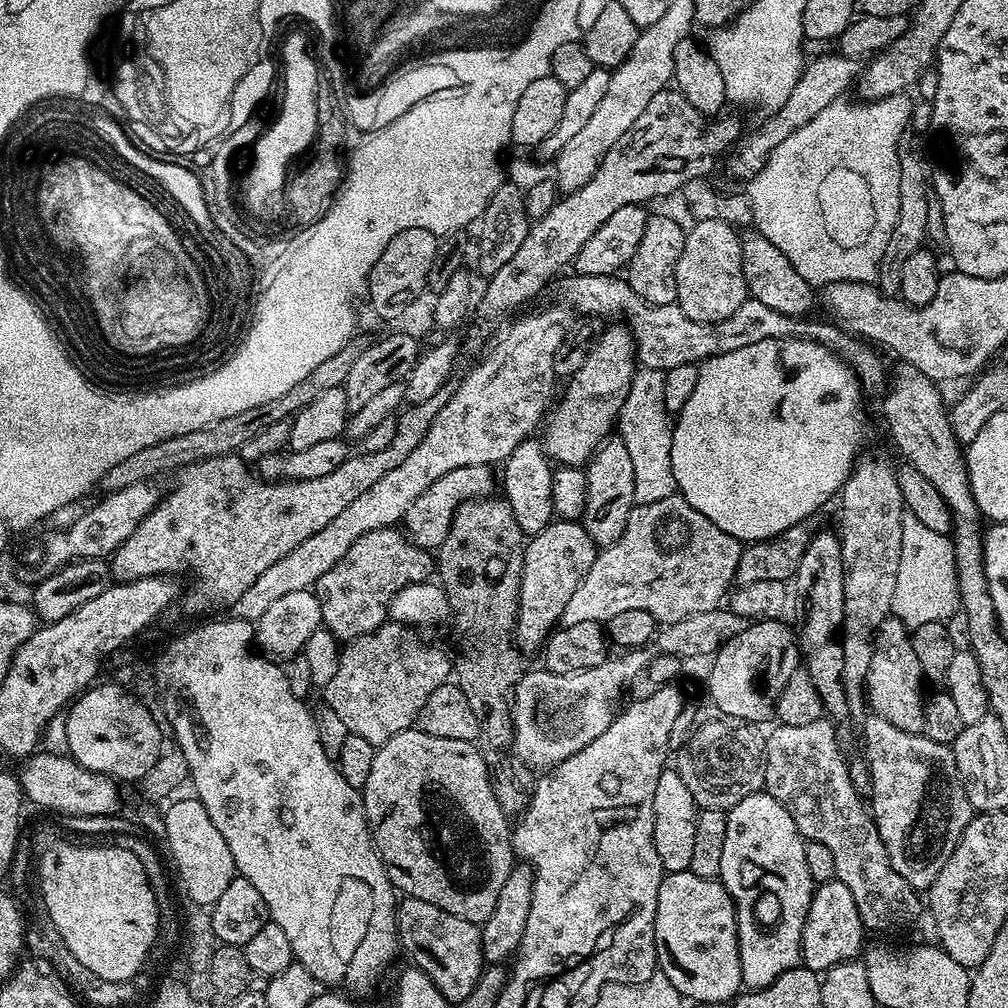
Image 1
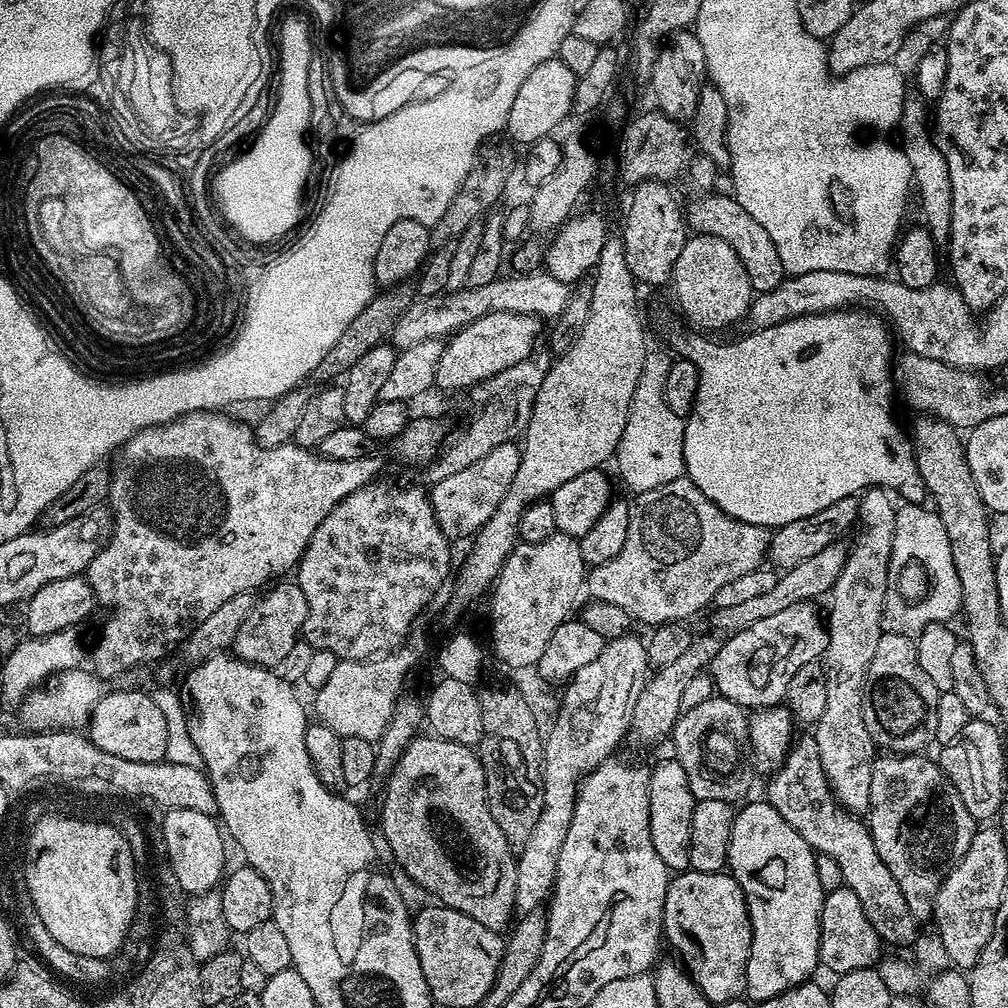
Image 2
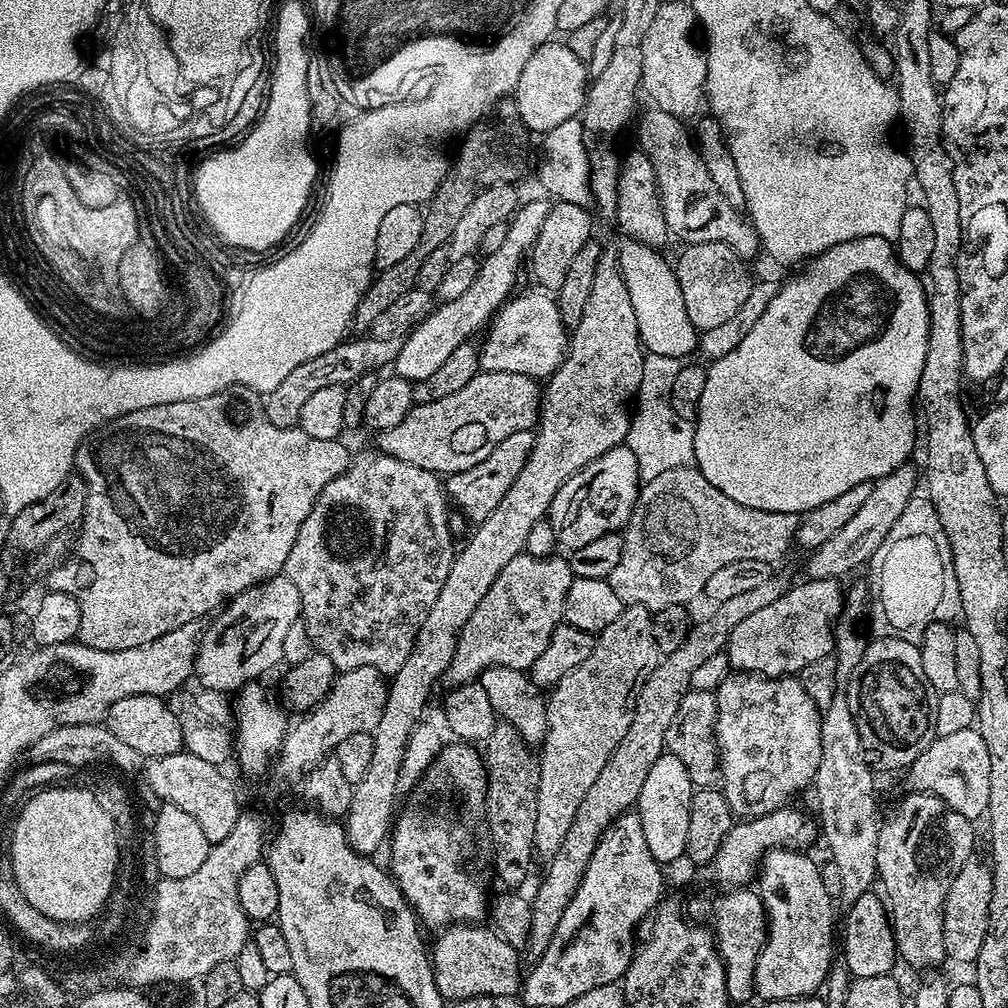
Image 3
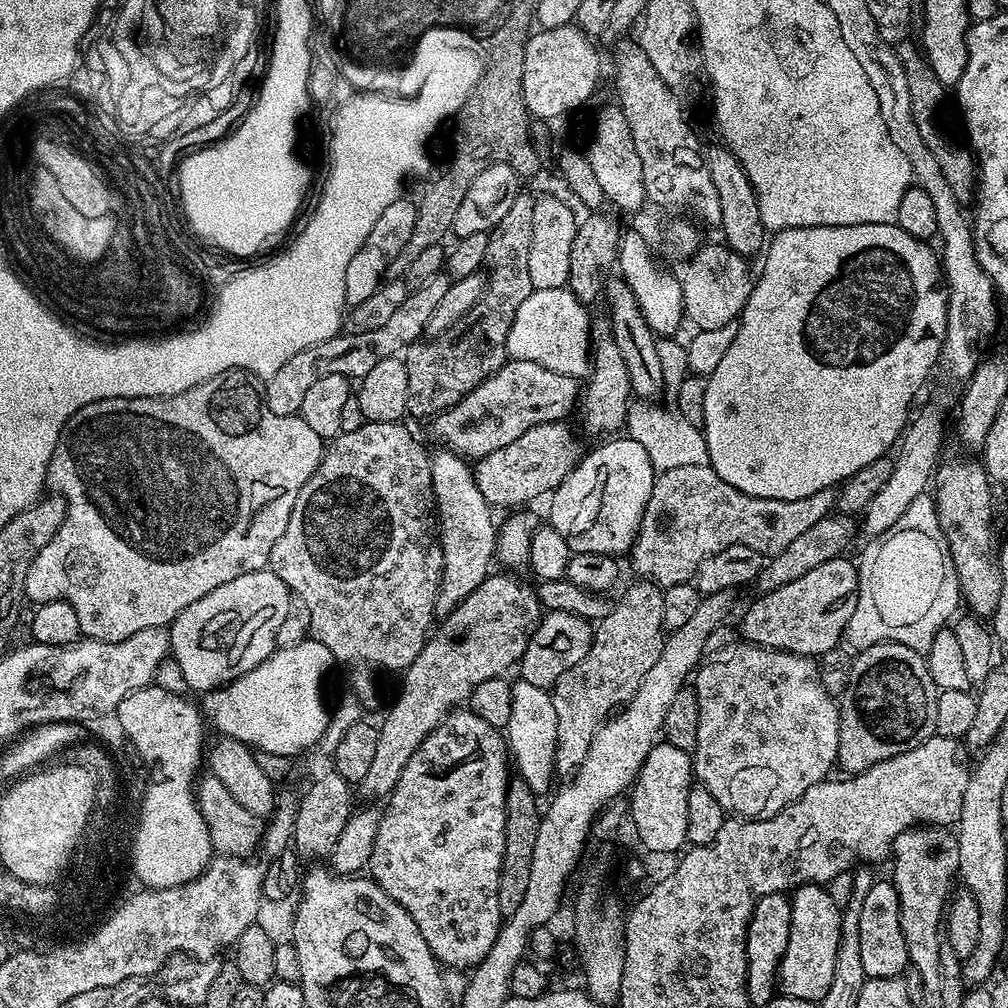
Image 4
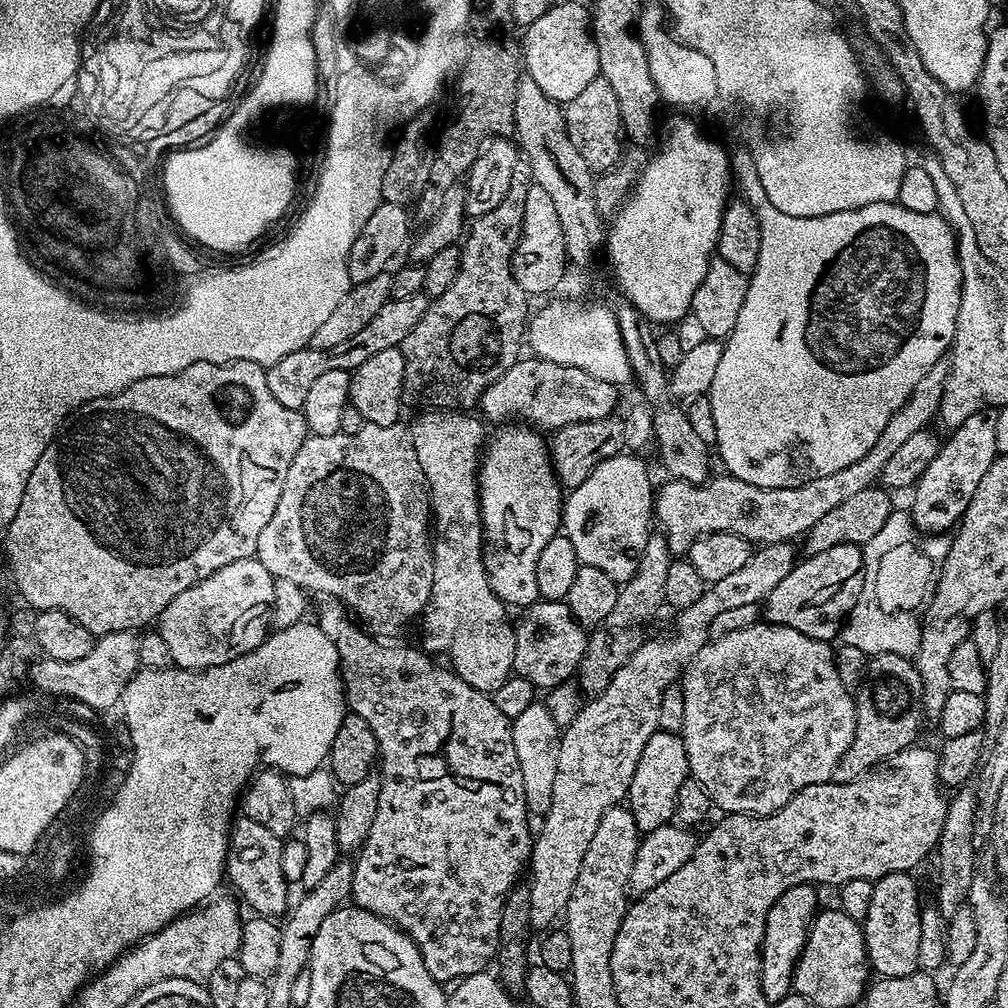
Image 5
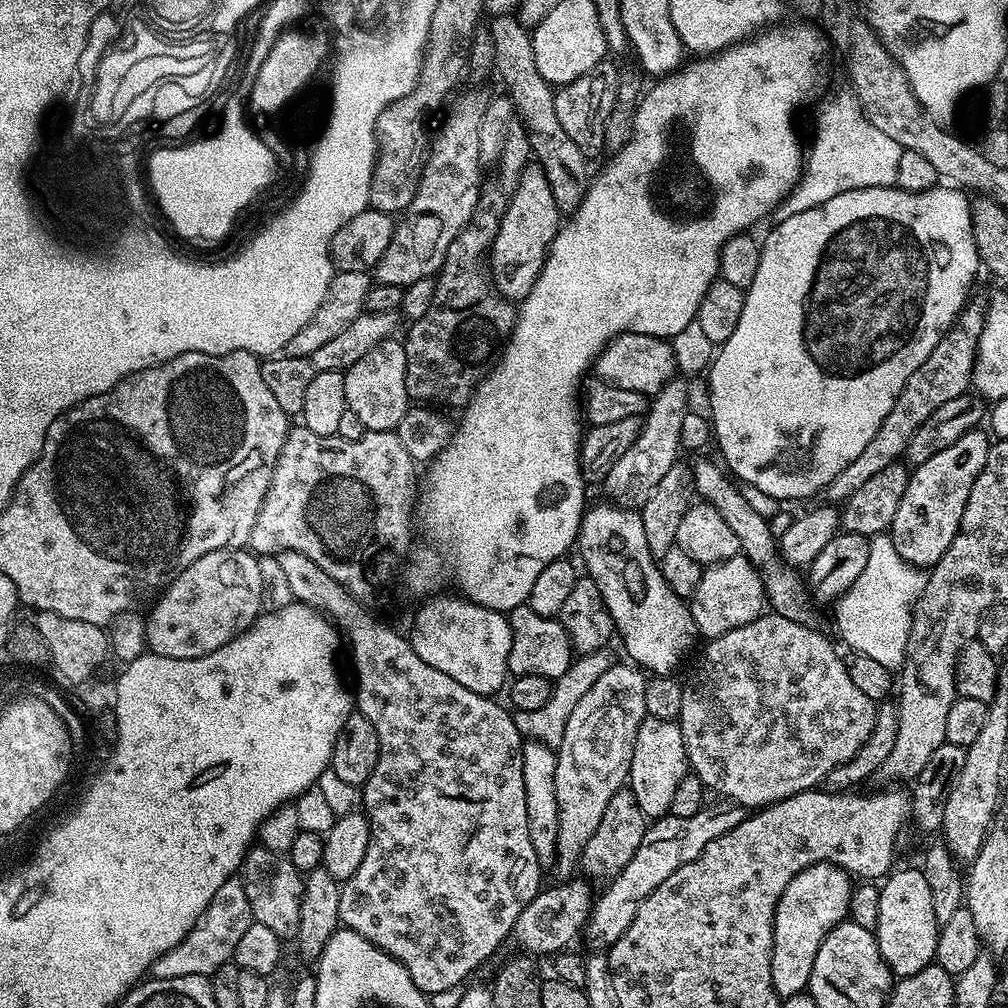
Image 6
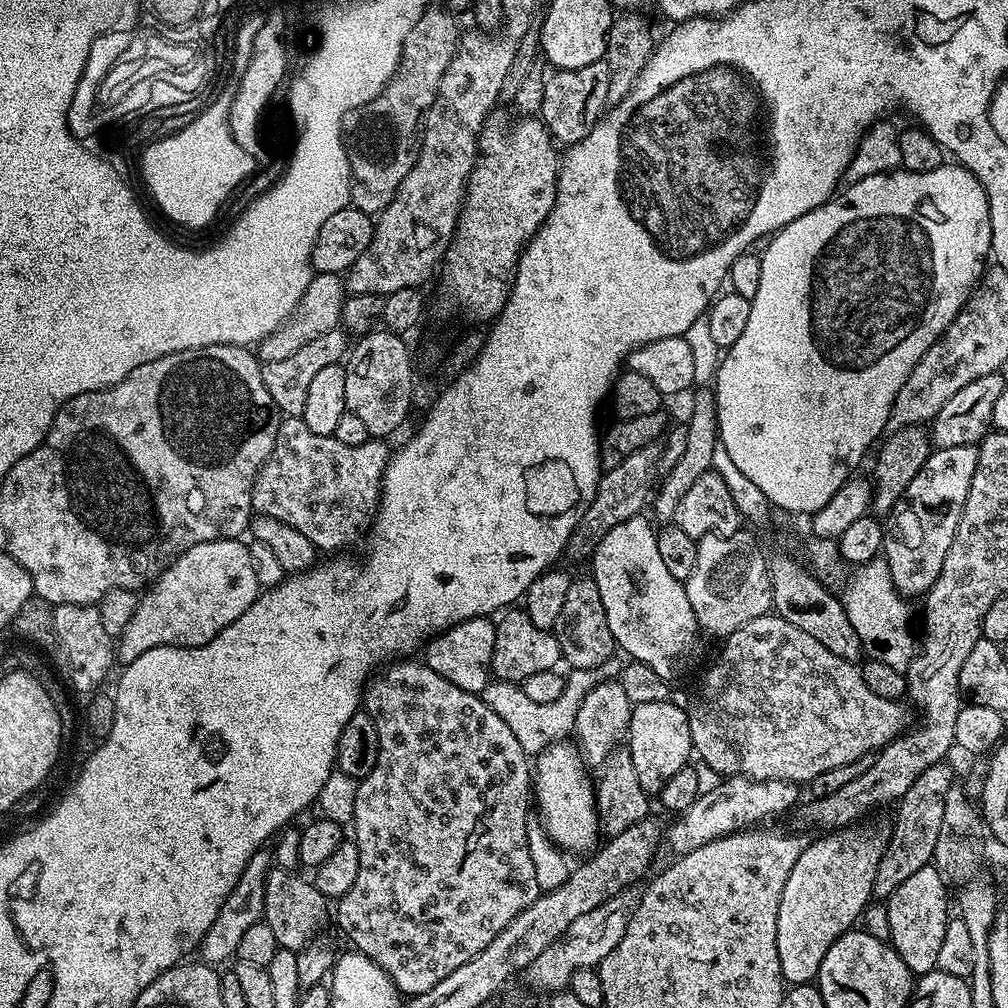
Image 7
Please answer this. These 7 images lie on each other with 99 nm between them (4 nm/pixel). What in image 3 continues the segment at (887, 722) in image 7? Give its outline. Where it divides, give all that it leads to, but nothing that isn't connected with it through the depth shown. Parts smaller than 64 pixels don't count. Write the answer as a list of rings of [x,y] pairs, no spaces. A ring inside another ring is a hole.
[[[739,670],[729,674],[715,689],[716,694],[716,751],[720,765],[719,783],[726,802],[732,807],[733,813],[740,818],[751,818],[753,816],[765,816],[774,810],[785,807],[788,800],[795,792],[800,792],[804,787],[811,785],[816,779],[816,771],[822,762],[822,710],[814,702],[814,698],[802,686],[802,682],[795,676],[762,676],[751,672]]]

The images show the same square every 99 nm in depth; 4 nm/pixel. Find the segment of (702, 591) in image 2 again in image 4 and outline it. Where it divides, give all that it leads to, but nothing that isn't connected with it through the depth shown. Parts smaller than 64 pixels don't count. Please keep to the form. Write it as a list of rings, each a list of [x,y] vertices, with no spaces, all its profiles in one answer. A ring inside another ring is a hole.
[[[680,466],[657,475],[650,502],[642,514],[636,541],[632,544],[632,568],[640,578],[651,578],[661,588],[689,583],[696,566],[710,554],[741,544],[758,550],[765,558],[777,556],[810,526],[833,515],[838,496],[831,488],[818,490],[810,498],[779,500],[742,494],[730,482],[722,482],[711,466]]]

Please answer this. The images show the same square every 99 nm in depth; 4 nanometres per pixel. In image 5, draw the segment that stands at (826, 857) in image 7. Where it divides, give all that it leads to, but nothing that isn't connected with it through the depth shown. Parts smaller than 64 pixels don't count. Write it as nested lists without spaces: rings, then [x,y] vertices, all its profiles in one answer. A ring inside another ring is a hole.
[[[811,884],[794,886],[786,890],[786,894],[782,894],[782,898],[778,898],[778,902],[774,902],[774,906],[770,906],[766,914],[766,934],[760,948],[760,977],[762,994],[766,994],[769,1005],[775,1006],[782,1002],[782,998],[793,991],[792,975],[818,911],[816,892],[817,889]]]

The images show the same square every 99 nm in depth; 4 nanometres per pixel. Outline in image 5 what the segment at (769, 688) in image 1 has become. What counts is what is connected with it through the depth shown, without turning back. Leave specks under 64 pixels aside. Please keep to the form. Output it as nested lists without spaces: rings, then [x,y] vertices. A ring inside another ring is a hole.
[[[859,544],[830,546],[830,550],[822,550],[822,554],[804,556],[790,574],[770,590],[762,604],[763,619],[770,624],[790,626],[790,630],[798,630],[798,634],[806,634],[806,638],[835,641],[850,610],[854,610],[854,602],[858,602],[858,594],[862,594],[863,581],[863,547]]]

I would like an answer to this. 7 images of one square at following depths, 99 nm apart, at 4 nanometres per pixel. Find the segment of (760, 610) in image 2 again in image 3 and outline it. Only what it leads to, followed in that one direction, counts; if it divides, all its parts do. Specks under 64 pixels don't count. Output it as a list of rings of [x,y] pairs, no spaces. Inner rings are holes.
[[[909,462],[898,466],[890,474],[886,474],[881,480],[872,484],[870,494],[866,494],[866,503],[854,513],[854,518],[837,530],[822,546],[811,549],[808,560],[807,579],[831,580],[833,578],[844,578],[847,572],[855,568],[863,569],[871,561],[872,556],[882,546],[886,534],[894,530],[894,522],[906,510],[906,506],[917,495],[916,492],[916,468],[915,463]]]

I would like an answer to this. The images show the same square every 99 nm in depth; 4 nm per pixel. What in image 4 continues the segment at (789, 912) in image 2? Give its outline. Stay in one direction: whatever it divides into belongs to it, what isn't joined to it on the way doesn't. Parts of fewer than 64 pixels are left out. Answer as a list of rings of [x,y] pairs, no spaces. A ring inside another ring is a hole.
[[[802,884],[791,893],[790,938],[780,959],[778,988],[790,998],[819,1002],[830,990],[834,964],[838,958],[841,909],[834,906],[830,894],[819,884]]]

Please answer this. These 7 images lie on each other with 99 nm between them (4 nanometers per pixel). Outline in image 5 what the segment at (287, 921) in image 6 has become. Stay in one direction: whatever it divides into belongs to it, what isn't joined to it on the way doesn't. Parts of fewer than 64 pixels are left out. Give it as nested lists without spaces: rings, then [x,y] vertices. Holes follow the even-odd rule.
[[[241,815],[233,823],[228,833],[228,858],[226,861],[226,880],[240,891],[239,899],[252,907],[257,916],[280,918],[289,911],[288,891],[290,885],[282,874],[282,846],[284,840],[270,834],[266,826],[250,822],[250,818]]]

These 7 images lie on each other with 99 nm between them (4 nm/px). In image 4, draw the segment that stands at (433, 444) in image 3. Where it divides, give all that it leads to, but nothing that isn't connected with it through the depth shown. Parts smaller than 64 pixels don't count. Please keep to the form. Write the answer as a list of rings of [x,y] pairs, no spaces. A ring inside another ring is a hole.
[[[510,358],[455,406],[433,417],[432,432],[447,449],[477,460],[514,442],[532,426],[567,419],[579,397],[580,384],[575,377],[557,374],[536,362]]]

